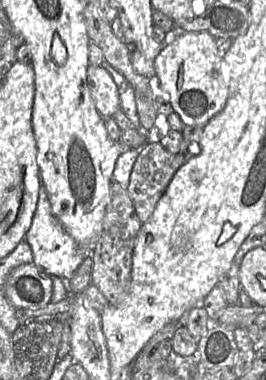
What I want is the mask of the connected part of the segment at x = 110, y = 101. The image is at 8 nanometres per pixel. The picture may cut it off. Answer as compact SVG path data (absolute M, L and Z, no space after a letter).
M89 64L87 78L97 111L102 117L112 117L120 108L118 89L112 76L101 65Z

